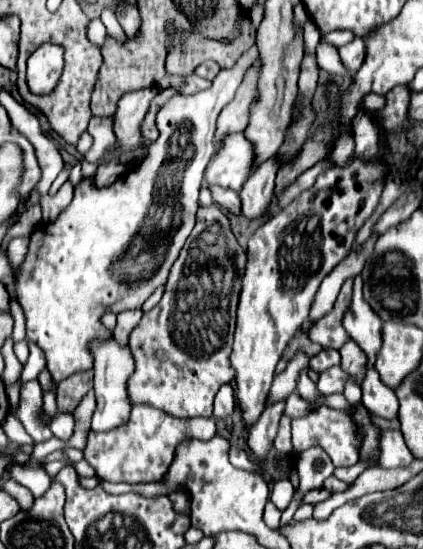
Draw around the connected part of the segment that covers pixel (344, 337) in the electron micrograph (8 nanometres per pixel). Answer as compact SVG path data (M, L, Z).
M348 278L342 284L342 290L338 294L338 300L332 312L328 312L310 328L308 338L312 342L318 342L322 348L342 348L350 340L348 332L342 326L342 318L344 318L344 312L348 310L350 300L352 300L352 278Z

